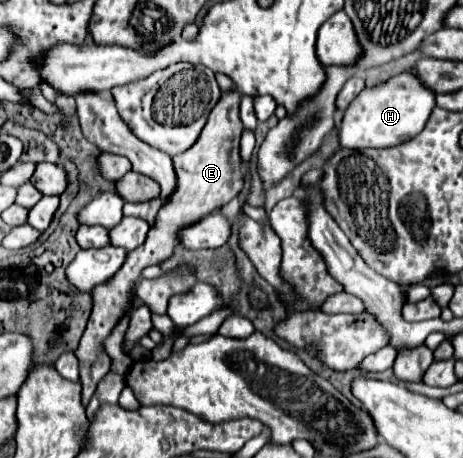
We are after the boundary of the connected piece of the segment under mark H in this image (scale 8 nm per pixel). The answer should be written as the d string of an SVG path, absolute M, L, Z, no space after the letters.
M413 72L397 74L381 84L365 88L343 112L339 126L339 144L343 148L389 148L397 146L421 132L431 110L435 108L435 94L425 88Z

